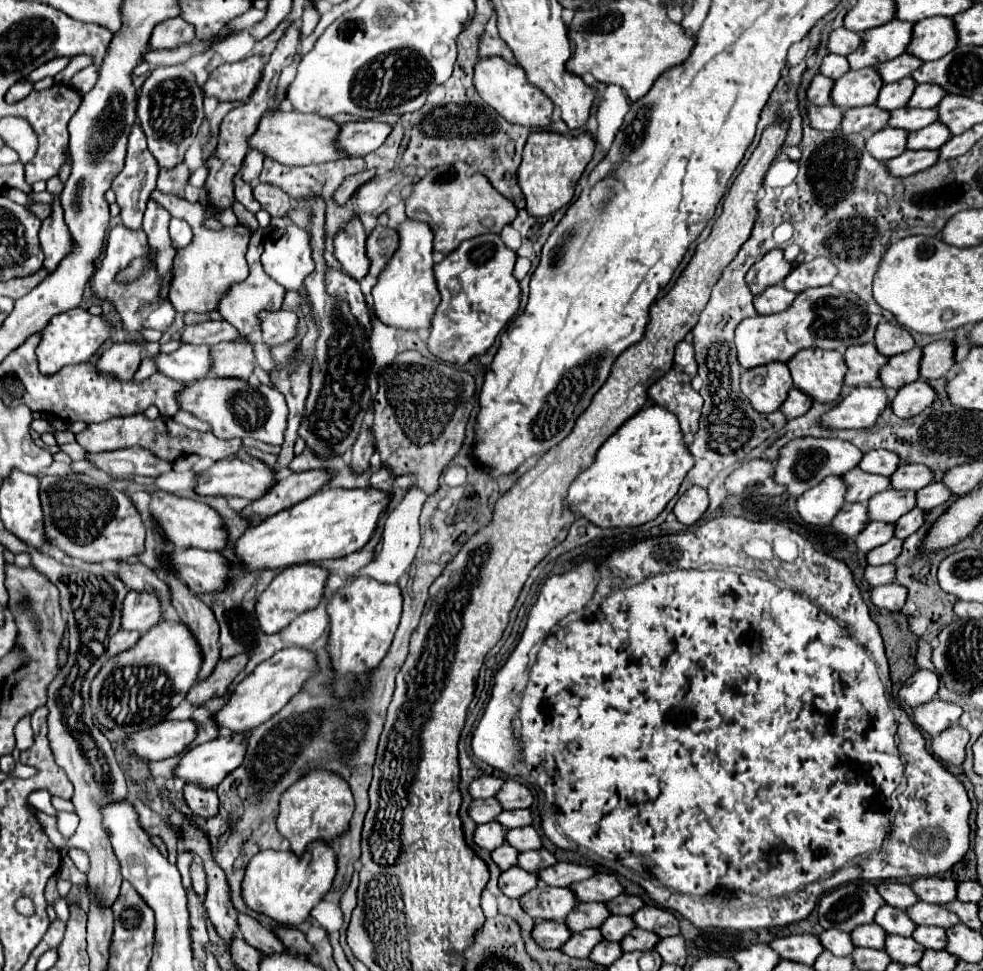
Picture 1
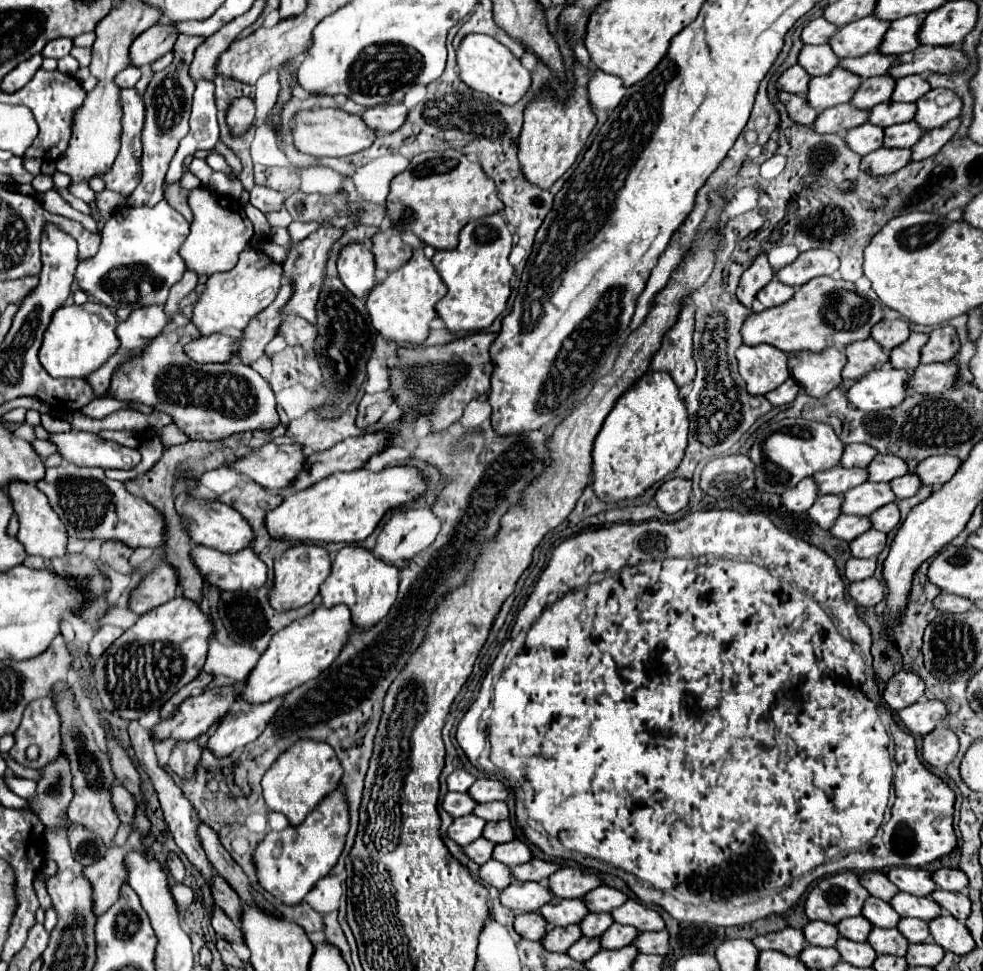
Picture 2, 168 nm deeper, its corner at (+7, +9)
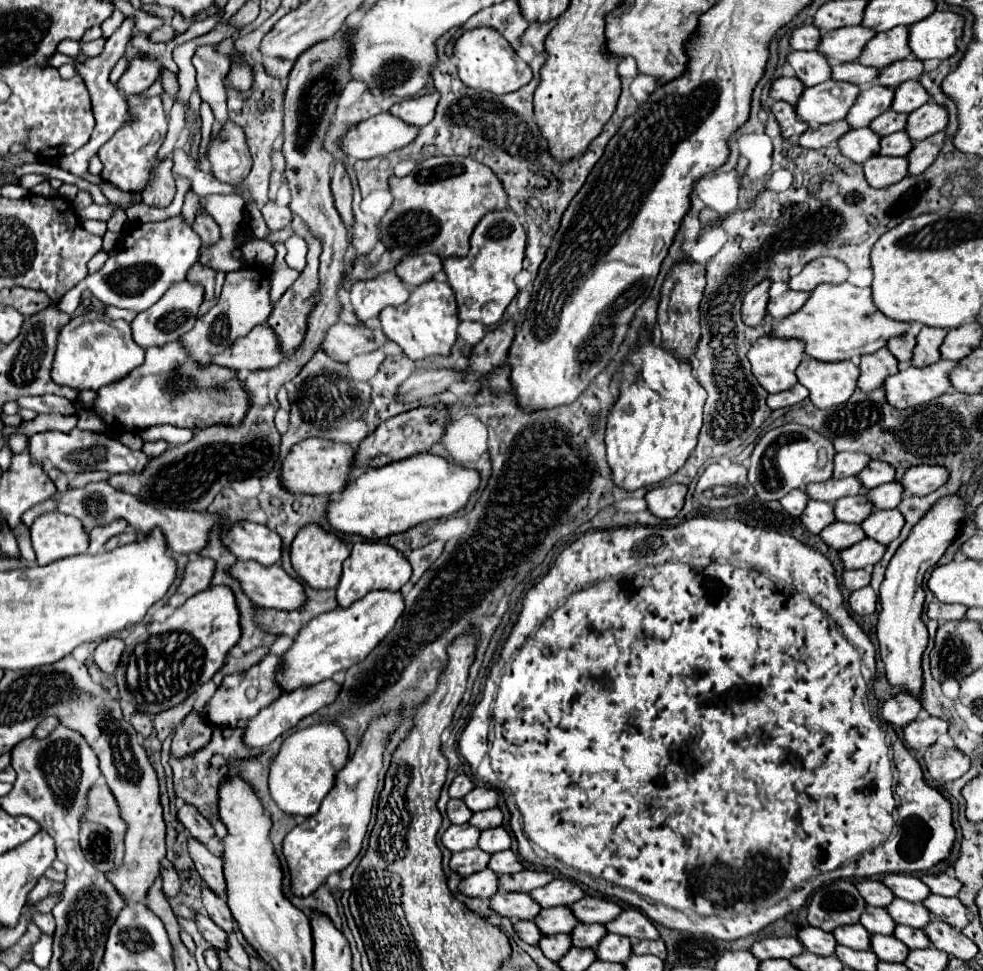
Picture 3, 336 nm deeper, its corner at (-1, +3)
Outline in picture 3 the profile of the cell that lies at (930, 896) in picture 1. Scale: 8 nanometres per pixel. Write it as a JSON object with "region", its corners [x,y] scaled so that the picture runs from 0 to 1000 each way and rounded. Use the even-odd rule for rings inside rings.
{"region":[[[902,900],[898,908],[913,925],[919,925],[919,927],[925,927],[925,929],[939,929],[947,921],[945,912],[935,902]]]}

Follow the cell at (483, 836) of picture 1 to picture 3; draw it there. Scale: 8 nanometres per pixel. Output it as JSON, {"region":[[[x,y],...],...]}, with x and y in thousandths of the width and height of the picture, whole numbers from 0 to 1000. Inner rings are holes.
{"region":[[[467,849],[467,851],[457,851],[455,857],[451,859],[449,867],[459,875],[459,877],[469,877],[485,871],[487,867],[487,853],[481,853],[479,849]]]}

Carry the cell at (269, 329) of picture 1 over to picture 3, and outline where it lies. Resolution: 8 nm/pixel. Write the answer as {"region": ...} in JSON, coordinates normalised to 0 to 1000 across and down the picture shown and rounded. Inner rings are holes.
{"region":[[[351,332],[339,334],[327,354],[327,360],[343,373],[353,373],[355,369],[377,363],[392,354],[390,342],[377,342],[371,336],[357,336]]]}

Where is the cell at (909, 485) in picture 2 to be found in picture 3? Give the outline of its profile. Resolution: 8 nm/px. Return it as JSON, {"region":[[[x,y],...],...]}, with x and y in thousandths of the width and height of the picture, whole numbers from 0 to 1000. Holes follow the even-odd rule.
{"region":[[[904,496],[904,498],[896,498],[888,505],[880,505],[884,515],[888,517],[890,523],[894,525],[906,525],[906,523],[913,523],[915,517],[919,515],[919,501],[917,496]]]}

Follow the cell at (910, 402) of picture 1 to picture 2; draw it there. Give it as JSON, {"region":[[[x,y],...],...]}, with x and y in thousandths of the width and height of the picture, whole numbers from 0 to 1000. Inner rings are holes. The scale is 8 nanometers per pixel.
{"region":[[[955,373],[955,375],[937,375],[931,379],[927,391],[925,391],[925,404],[935,406],[951,406],[959,404],[963,395],[969,395],[974,385],[972,373]]]}

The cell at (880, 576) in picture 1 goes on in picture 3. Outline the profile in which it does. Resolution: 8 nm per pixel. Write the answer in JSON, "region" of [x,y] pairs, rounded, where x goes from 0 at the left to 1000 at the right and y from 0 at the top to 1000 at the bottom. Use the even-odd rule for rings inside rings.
{"region":[[[860,587],[858,589],[858,601],[862,608],[874,608],[886,599],[886,591],[882,587]]]}

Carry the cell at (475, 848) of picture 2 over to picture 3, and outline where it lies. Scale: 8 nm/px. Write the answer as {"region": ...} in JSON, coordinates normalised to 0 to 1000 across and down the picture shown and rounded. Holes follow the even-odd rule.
{"region":[[[479,873],[479,875],[471,875],[471,877],[461,880],[459,894],[465,896],[469,902],[477,902],[477,900],[493,896],[497,886],[499,886],[499,880],[491,877],[489,873]]]}

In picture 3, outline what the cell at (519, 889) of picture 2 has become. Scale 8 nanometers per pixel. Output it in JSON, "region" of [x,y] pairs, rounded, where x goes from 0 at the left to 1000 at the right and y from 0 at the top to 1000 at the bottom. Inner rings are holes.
{"region":[[[506,919],[499,925],[499,935],[510,943],[518,943],[522,947],[544,947],[544,943],[550,939],[546,927],[534,919]]]}

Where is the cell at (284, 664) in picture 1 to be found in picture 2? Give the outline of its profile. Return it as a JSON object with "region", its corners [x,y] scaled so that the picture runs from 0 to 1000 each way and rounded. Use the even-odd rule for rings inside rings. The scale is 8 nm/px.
{"region":[[[345,622],[341,626],[325,624],[316,632],[304,636],[302,641],[296,641],[276,657],[272,669],[268,671],[266,680],[251,698],[247,721],[257,725],[274,723],[282,717],[294,715],[298,709],[306,706],[308,702],[322,698],[331,688],[335,688],[341,682],[347,667],[355,659],[357,649],[359,649],[359,641],[355,626],[351,622]]]}

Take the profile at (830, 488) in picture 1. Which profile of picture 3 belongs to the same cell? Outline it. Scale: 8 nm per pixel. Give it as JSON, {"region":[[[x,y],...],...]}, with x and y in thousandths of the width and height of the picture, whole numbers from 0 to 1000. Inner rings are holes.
{"region":[[[813,503],[813,505],[807,505],[801,511],[797,511],[792,517],[799,523],[799,527],[803,527],[805,531],[815,531],[819,521],[823,519],[823,511],[821,511],[819,505]]]}

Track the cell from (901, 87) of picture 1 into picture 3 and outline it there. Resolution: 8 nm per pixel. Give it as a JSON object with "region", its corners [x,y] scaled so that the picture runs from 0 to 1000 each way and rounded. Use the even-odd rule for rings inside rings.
{"region":[[[888,87],[886,91],[878,93],[874,97],[874,101],[870,103],[870,107],[866,109],[862,124],[868,132],[876,132],[876,130],[884,130],[888,122],[892,122],[894,117],[898,117],[900,113],[906,111],[908,105],[908,97],[910,93],[904,89],[896,89],[896,87]]]}

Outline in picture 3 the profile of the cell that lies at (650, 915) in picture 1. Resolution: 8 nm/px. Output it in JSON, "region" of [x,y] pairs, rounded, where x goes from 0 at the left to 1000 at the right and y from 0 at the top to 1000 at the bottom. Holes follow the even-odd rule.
{"region":[[[648,935],[634,937],[626,947],[615,952],[615,956],[624,962],[638,964],[642,970],[654,968],[656,964],[664,964],[664,966],[658,966],[658,968],[668,968],[670,966],[670,960],[668,960],[666,952]]]}

